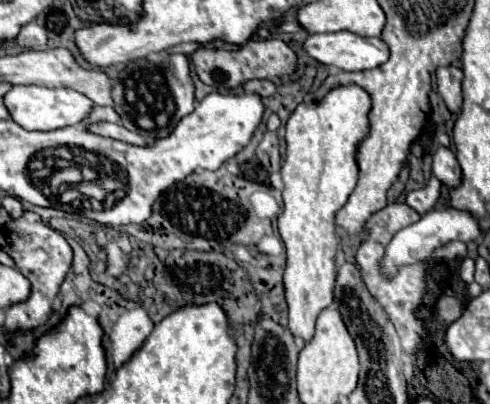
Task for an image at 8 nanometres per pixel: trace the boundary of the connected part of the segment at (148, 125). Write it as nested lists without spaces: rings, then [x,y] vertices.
[[[164,54],[164,62],[150,66],[148,62],[134,62],[122,66],[118,78],[112,82],[114,110],[122,118],[122,126],[156,140],[168,136],[176,124],[194,110],[194,80],[190,76],[190,58],[184,54]]]

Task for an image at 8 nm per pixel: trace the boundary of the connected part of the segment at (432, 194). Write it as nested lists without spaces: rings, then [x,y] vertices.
[[[431,176],[430,182],[424,188],[418,188],[418,190],[408,192],[404,202],[412,210],[416,210],[418,214],[426,214],[436,204],[436,200],[440,198],[440,188],[442,188],[442,182],[436,176]]]

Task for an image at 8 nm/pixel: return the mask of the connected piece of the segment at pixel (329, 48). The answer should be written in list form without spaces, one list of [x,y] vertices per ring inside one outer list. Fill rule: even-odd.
[[[346,30],[334,34],[312,34],[302,48],[320,64],[348,72],[370,70],[388,60],[388,46],[380,38],[360,38]]]

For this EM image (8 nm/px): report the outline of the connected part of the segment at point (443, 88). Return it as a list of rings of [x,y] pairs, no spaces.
[[[442,66],[436,70],[438,94],[448,104],[450,112],[458,112],[462,104],[462,78],[464,72],[458,66]]]

